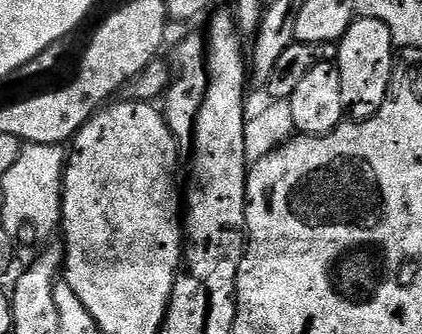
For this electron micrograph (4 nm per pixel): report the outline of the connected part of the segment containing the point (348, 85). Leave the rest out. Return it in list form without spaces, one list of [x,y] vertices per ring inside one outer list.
[[[354,19],[347,34],[335,48],[335,63],[343,86],[343,106],[354,121],[371,118],[383,106],[391,82],[395,45],[391,30],[378,20]]]

